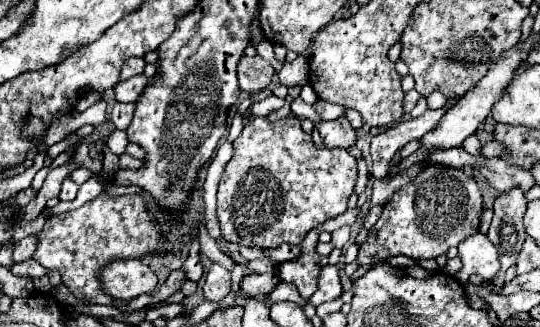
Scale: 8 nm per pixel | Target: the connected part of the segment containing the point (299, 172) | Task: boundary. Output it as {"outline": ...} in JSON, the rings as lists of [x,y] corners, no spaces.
{"outline":[[[258,116],[248,122],[242,134],[234,140],[234,156],[226,164],[218,184],[216,216],[220,222],[222,238],[238,246],[256,246],[262,250],[278,248],[280,244],[300,244],[310,230],[318,228],[330,218],[340,216],[346,210],[354,182],[356,160],[350,152],[340,148],[316,148],[312,136],[300,128],[300,118],[296,116],[288,116],[276,122]]]}

